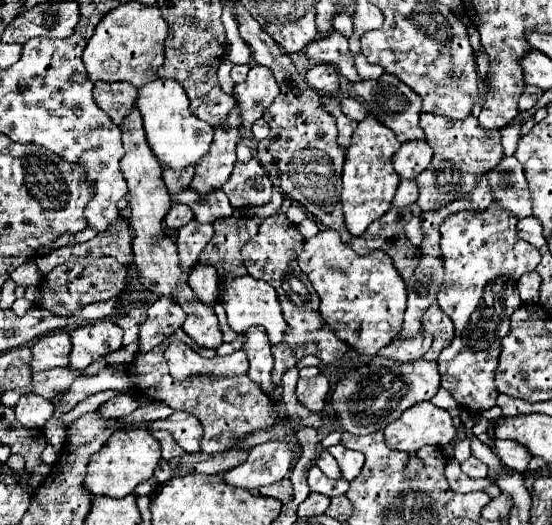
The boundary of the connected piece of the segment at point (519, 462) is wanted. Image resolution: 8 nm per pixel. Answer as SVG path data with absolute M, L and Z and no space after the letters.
M494 439L494 445L496 445L496 455L502 461L502 465L512 467L520 473L526 471L528 463L532 459L532 455L530 455L530 451L526 451L526 447L522 447L520 443L514 443L514 441L500 441L500 439Z

